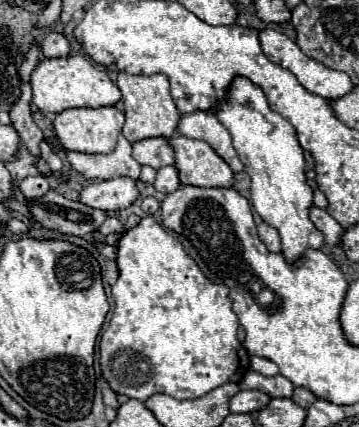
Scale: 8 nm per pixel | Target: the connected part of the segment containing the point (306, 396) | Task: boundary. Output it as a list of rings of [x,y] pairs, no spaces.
[[[294,387],[294,393],[292,393],[292,399],[300,405],[300,407],[304,407],[304,409],[308,409],[314,401],[316,401],[316,395],[312,393],[312,391],[308,391],[308,389],[304,389],[304,387]]]

